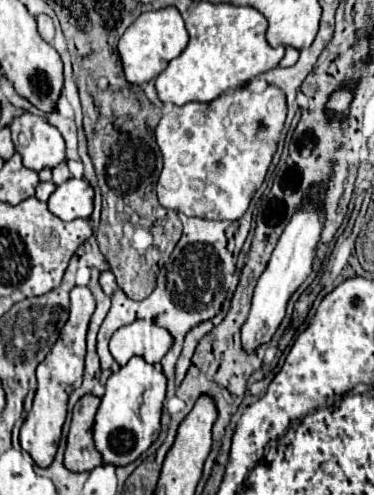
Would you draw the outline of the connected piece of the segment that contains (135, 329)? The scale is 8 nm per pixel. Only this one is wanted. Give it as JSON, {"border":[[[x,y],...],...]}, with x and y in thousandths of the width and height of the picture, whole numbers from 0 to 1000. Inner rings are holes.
{"border":[[[366,644],[318,663],[291,689],[291,709],[318,737],[372,717],[393,733],[425,733],[457,705],[463,681],[404,646]]]}

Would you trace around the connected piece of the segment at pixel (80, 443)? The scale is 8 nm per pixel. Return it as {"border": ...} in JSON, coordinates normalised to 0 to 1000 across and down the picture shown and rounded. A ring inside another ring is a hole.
{"border":[[[227,798],[195,826],[190,867],[174,907],[174,943],[201,956],[243,952],[270,939],[270,919],[249,899],[249,846],[265,822],[265,802]]]}

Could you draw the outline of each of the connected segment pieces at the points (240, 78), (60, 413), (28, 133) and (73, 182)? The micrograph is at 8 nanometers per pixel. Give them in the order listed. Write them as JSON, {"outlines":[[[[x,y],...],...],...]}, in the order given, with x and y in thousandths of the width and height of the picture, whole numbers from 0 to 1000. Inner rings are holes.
{"outlines":[[[[521,6],[495,38],[505,91],[414,160],[414,180],[436,208],[495,212],[511,204],[570,204],[612,176],[644,176],[666,160],[741,135],[762,99],[730,99],[714,79],[714,38],[676,14],[628,14],[607,6]]],[[[195,580],[190,584],[190,620],[184,620],[184,644],[174,661],[163,665],[163,677],[152,693],[142,697],[136,713],[104,733],[99,741],[99,794],[88,806],[88,822],[72,834],[67,855],[56,859],[51,891],[56,903],[88,923],[88,931],[104,943],[131,943],[152,899],[163,887],[163,863],[179,842],[179,806],[195,786],[217,778],[222,766],[222,733],[227,733],[227,673],[238,644],[254,628],[254,600],[243,596],[238,580]]],[[[61,228],[29,248],[29,281],[40,305],[61,317],[61,333],[83,345],[147,341],[179,325],[174,285],[120,236]]],[[[184,362],[131,398],[131,426],[168,446],[233,442],[249,430],[249,378],[233,362]]]]}

